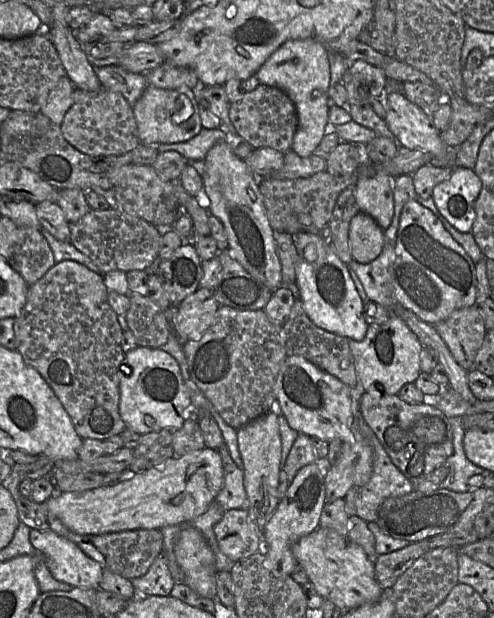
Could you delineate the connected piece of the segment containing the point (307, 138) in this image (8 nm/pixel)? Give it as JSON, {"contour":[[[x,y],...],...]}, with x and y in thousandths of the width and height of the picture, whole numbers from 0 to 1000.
{"contour":[[[638,63],[583,65],[516,120],[526,136],[571,144],[595,165],[603,204],[589,244],[607,254],[632,251],[658,218],[666,175],[676,170],[666,157],[668,112],[660,76]]]}

